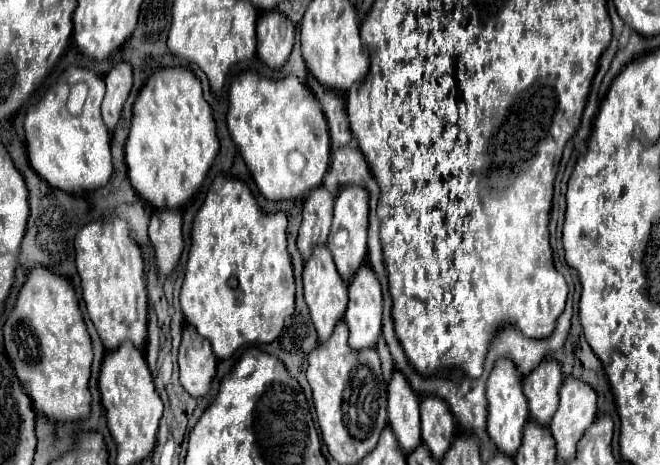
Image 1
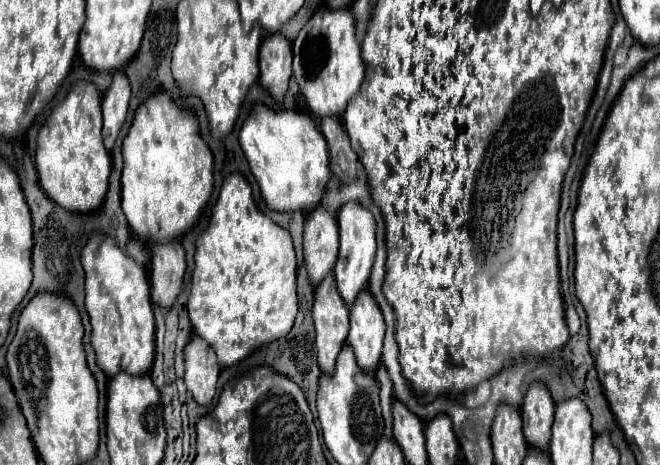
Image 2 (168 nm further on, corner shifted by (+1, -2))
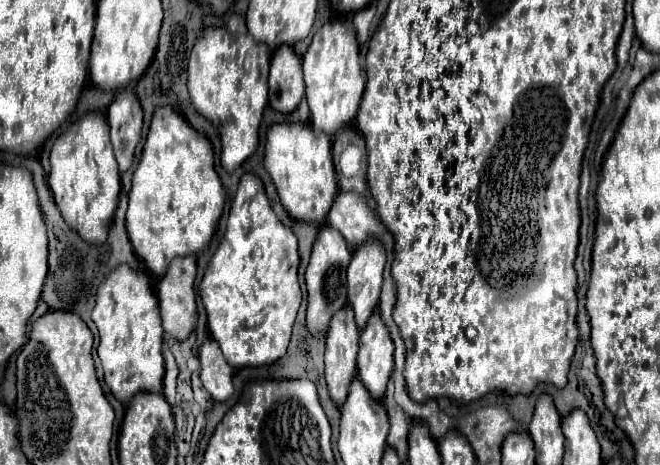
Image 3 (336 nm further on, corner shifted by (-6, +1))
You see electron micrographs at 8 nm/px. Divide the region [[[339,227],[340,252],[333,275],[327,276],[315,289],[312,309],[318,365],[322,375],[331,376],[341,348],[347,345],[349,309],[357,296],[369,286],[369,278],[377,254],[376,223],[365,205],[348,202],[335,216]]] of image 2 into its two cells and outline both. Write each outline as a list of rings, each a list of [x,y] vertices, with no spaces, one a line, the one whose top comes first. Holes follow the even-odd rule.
[[[348,202],[335,216],[339,227],[340,252],[333,277],[346,307],[351,309],[357,296],[369,286],[369,278],[377,254],[376,223],[365,205]]]
[[[333,275],[315,289],[312,309],[318,365],[322,375],[331,376],[341,348],[347,345],[349,308],[338,291]]]

